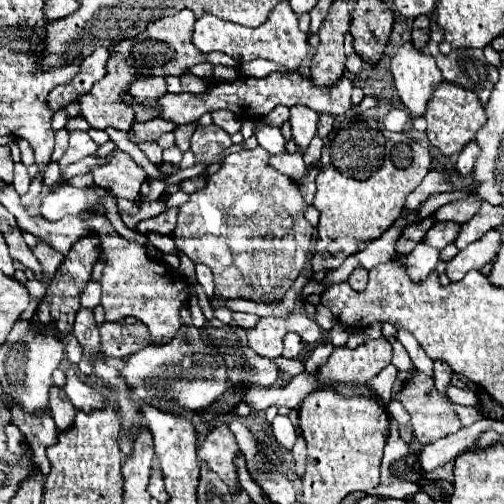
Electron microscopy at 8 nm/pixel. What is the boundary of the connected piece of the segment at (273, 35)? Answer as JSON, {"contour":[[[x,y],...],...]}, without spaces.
{"contour":[[[289,1],[277,3],[277,7],[273,7],[273,11],[269,13],[269,19],[261,23],[261,27],[245,27],[239,23],[229,23],[225,19],[217,19],[215,15],[209,15],[207,11],[195,23],[193,45],[203,53],[221,51],[239,63],[245,63],[251,59],[267,59],[275,65],[287,67],[289,71],[295,71],[301,65],[301,61],[307,55],[307,47],[309,47],[307,35],[299,29],[299,19],[297,15],[293,15]]]}

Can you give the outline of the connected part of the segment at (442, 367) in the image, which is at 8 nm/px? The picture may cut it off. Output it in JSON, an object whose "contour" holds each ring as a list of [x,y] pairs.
{"contour":[[[435,363],[435,371],[433,371],[435,387],[437,387],[437,391],[441,391],[441,395],[443,395],[445,399],[447,399],[445,391],[447,391],[447,387],[451,385],[451,375],[453,375],[453,371],[449,369],[449,365],[445,365],[445,363]]]}

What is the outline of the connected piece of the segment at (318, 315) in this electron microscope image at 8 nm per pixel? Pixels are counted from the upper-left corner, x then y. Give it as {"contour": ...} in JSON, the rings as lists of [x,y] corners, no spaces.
{"contour":[[[322,304],[316,306],[314,319],[317,324],[326,331],[331,330],[335,322],[335,318],[333,317],[331,311]]]}

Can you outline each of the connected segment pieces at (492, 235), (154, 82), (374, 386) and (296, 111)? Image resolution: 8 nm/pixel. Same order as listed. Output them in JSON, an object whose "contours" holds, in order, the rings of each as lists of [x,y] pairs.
{"contours":[[[[491,229],[485,233],[485,237],[477,239],[477,243],[471,243],[469,247],[461,249],[449,263],[447,263],[447,275],[451,281],[459,281],[465,277],[471,269],[481,269],[485,263],[493,261],[497,257],[497,251],[501,247],[501,233],[499,229]]],[[[137,77],[129,85],[129,93],[135,97],[135,105],[133,105],[135,121],[147,121],[147,119],[157,117],[157,111],[145,109],[145,107],[153,107],[155,101],[167,93],[167,87],[165,87],[163,77]]],[[[387,365],[375,379],[369,381],[367,389],[359,389],[359,391],[373,391],[373,393],[377,393],[377,397],[381,399],[381,403],[387,405],[389,399],[391,399],[391,391],[393,391],[397,373],[399,373],[399,369],[395,365]]],[[[295,105],[291,109],[291,129],[293,129],[293,139],[299,145],[299,153],[303,153],[307,149],[307,145],[311,143],[315,131],[317,131],[317,121],[319,121],[319,113],[315,113],[313,109],[305,107],[305,105]]]]}

